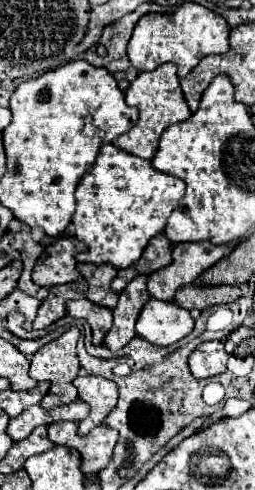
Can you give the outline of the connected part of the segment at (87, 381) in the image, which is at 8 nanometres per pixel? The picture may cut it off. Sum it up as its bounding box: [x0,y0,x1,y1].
[72,376,118,436]

